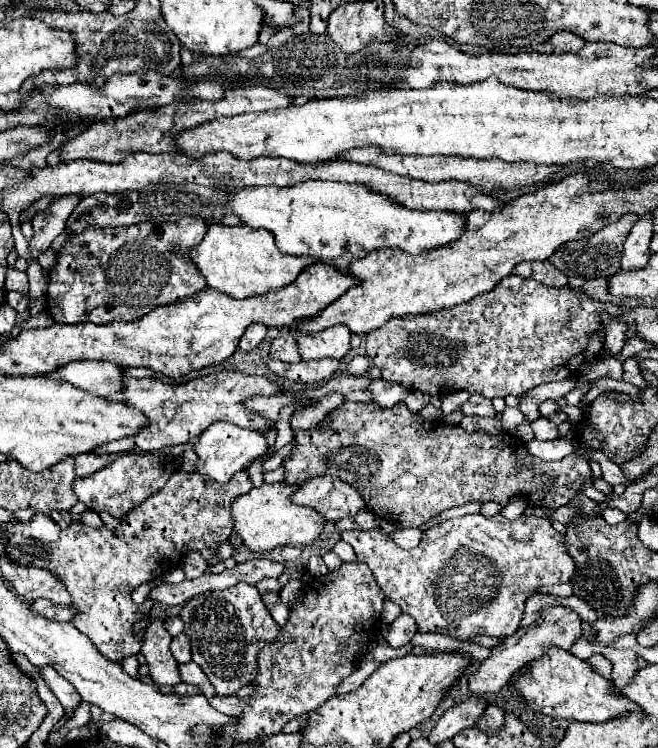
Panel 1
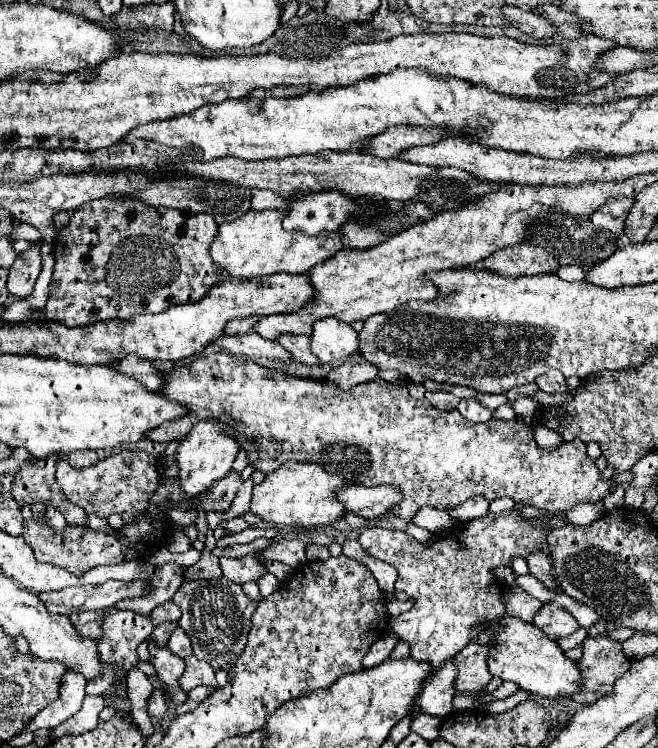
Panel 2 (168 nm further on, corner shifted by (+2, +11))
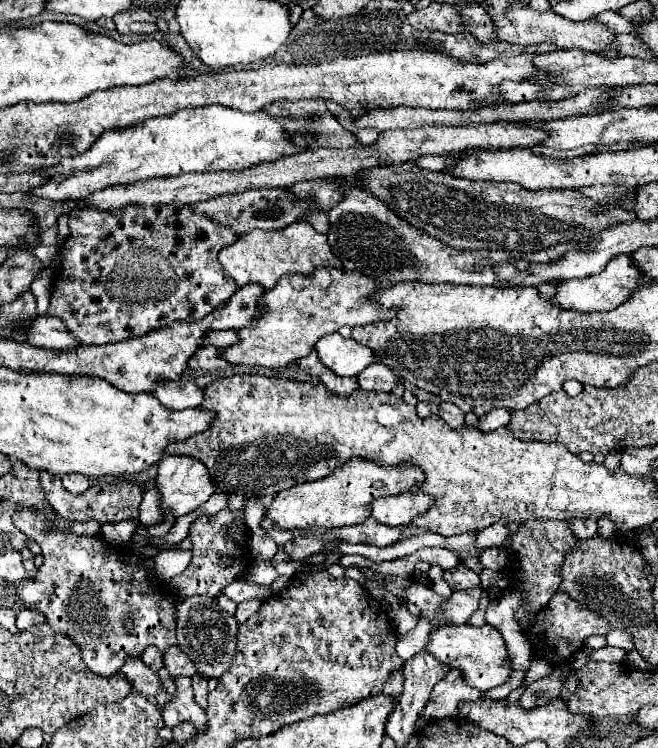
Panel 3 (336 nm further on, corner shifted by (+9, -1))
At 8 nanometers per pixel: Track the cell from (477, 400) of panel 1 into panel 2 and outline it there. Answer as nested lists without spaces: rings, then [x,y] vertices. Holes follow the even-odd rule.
[[[425,392],[425,398],[439,410],[455,410],[455,406],[459,404],[459,398],[449,394],[449,392]]]

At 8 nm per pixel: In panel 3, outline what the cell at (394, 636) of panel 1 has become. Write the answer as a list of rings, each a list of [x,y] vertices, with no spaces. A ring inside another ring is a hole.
[[[398,668],[396,672],[392,672],[392,676],[386,680],[386,684],[384,684],[384,694],[388,694],[388,696],[394,696],[394,698],[398,698],[400,694],[402,694],[402,684],[404,684],[404,676],[402,676],[402,670]]]

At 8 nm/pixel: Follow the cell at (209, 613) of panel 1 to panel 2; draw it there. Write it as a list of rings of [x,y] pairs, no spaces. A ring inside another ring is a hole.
[[[227,578],[219,580],[195,580],[183,582],[173,596],[173,602],[181,608],[179,626],[187,632],[193,654],[199,660],[207,660],[215,670],[229,670],[233,660],[237,660],[247,644],[247,634],[251,630],[251,614],[257,604],[247,598],[239,584]]]

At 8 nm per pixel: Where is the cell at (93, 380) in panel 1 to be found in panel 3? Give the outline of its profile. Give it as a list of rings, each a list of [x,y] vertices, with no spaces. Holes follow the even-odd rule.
[[[180,378],[178,382],[164,380],[156,384],[152,394],[170,410],[196,408],[202,402],[202,390],[188,378]]]

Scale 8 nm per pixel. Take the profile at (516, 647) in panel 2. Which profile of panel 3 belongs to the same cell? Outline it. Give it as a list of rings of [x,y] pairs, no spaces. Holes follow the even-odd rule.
[[[462,624],[456,628],[446,626],[446,628],[432,630],[430,642],[426,644],[426,650],[430,654],[434,654],[440,662],[448,664],[450,668],[462,670],[464,680],[482,692],[492,690],[496,686],[502,686],[512,676],[512,662],[508,656],[506,642],[504,642],[500,630],[494,626],[488,626],[488,624],[480,626],[480,628],[474,628],[470,624]]]

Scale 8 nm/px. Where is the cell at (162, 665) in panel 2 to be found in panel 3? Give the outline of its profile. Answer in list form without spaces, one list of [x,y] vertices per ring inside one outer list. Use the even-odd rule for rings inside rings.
[[[174,676],[174,686],[176,686],[176,694],[172,696],[172,700],[168,700],[162,706],[164,724],[168,728],[172,728],[172,726],[176,726],[176,724],[180,724],[184,720],[192,720],[194,726],[198,730],[202,730],[206,726],[206,714],[194,702],[190,678],[188,676]]]

